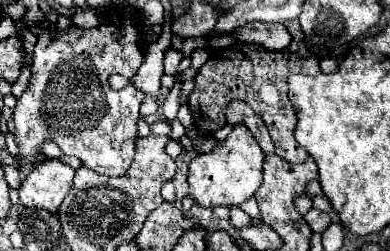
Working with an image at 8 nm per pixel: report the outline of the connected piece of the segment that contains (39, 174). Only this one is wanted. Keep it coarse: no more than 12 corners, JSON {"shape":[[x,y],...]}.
{"shape":[[58,159],[34,167],[18,189],[26,207],[56,213],[74,169]]}

